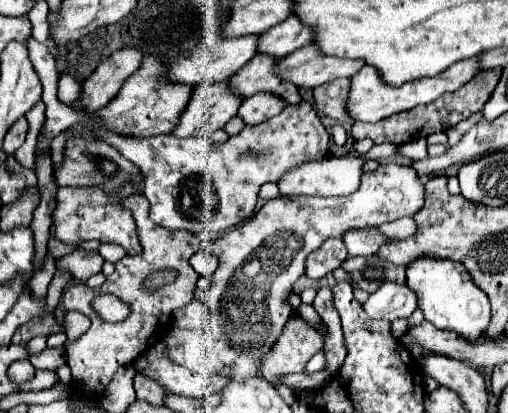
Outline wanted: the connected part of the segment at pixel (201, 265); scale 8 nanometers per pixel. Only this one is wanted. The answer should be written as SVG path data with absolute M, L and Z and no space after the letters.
M200 249L198 253L192 255L190 265L192 265L192 269L194 269L200 277L210 277L210 275L216 271L216 267L218 267L218 259L216 259L216 255L210 253L208 249Z

